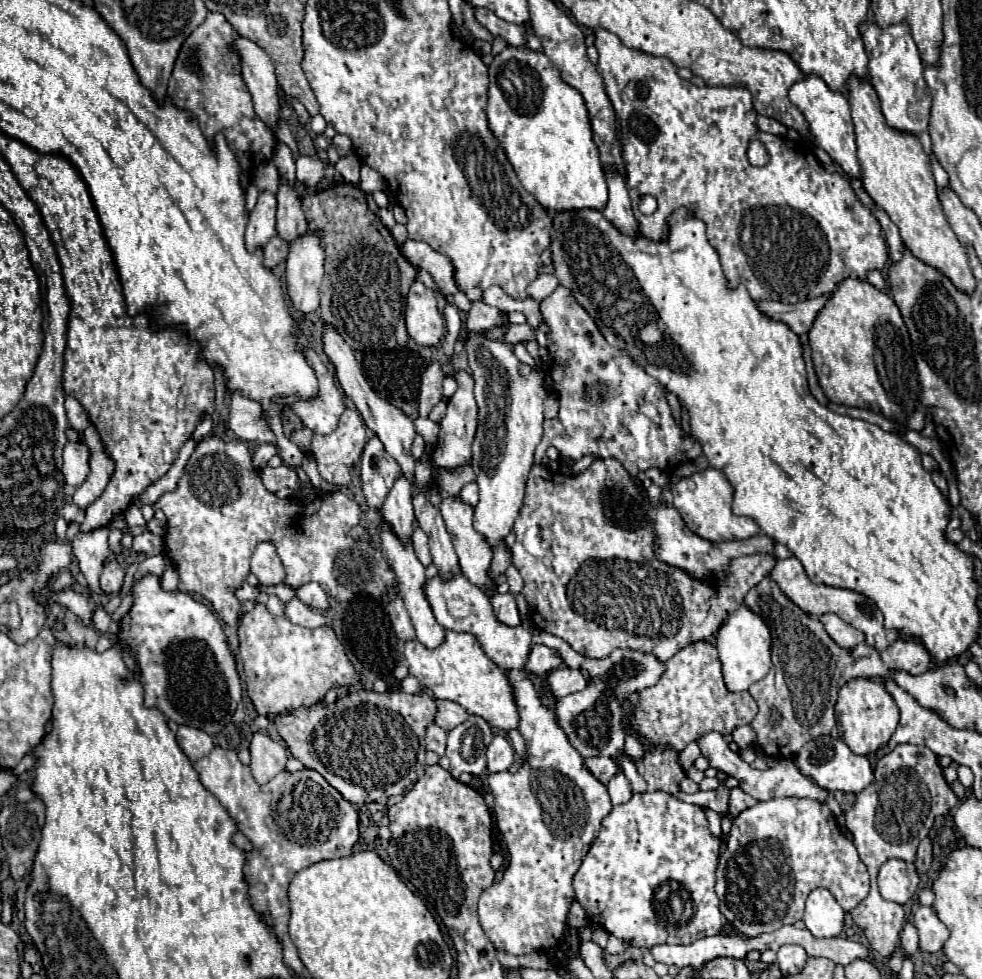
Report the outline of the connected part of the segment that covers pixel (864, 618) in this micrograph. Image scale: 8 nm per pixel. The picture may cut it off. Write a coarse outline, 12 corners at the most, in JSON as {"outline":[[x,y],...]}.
{"outline":[[795,556],[769,578],[811,616],[837,614],[885,650],[899,638],[853,590],[813,584]]}

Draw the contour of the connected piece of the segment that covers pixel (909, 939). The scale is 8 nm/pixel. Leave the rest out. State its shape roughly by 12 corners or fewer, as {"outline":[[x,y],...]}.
{"outline":[[907,922],[901,932],[901,950],[905,956],[919,948],[917,928]]}

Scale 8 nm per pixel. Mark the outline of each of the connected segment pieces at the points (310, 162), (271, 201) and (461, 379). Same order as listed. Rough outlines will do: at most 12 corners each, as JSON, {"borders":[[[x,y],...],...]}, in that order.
{"borders":[[[319,156],[297,158],[297,180],[317,186],[323,178],[341,182],[335,164]],[[263,190],[247,222],[249,252],[277,234],[275,194]],[[453,372],[457,390],[447,400],[439,442],[439,468],[471,460],[477,428],[473,378]]]}

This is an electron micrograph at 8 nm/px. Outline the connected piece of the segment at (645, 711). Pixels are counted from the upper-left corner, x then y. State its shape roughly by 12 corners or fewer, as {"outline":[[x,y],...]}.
{"outline":[[701,640],[639,692],[629,726],[681,752],[751,724],[749,692],[725,688]]}

